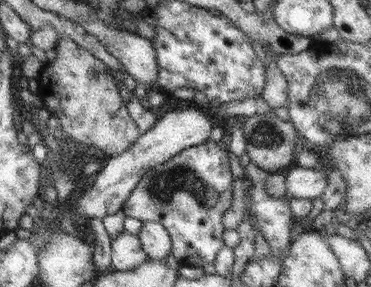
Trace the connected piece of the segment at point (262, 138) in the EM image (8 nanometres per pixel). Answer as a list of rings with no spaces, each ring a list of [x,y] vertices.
[[[273,108],[268,113],[246,117],[241,130],[247,139],[246,152],[250,156],[250,162],[267,173],[287,171],[287,166],[295,162],[295,144],[302,145],[303,141],[299,139],[298,131],[291,120],[285,121],[277,117]]]

